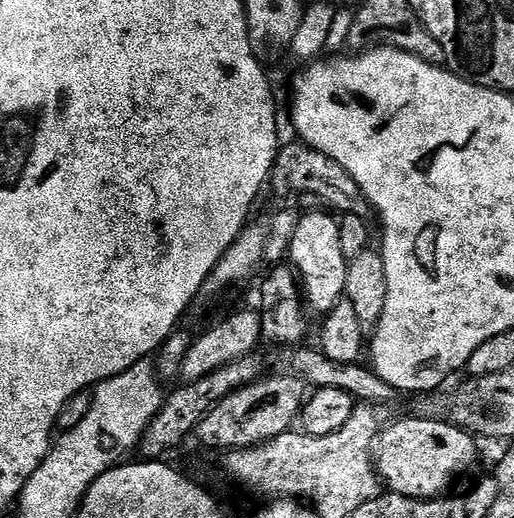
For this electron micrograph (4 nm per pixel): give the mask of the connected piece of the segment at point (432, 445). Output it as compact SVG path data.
M418 416L403 417L380 432L377 438L377 472L382 484L386 488L388 485L394 496L429 501L444 496L454 481L474 471L479 461L479 445L468 430L450 420Z

